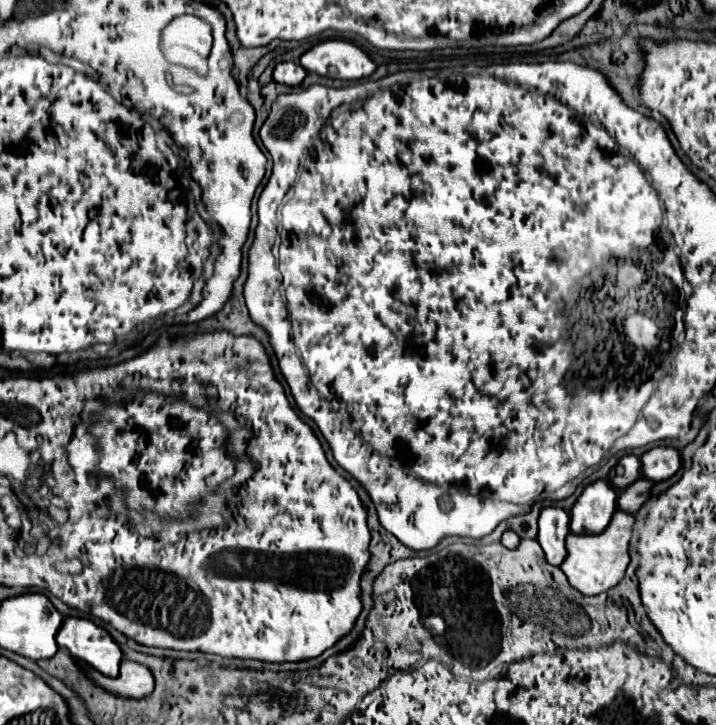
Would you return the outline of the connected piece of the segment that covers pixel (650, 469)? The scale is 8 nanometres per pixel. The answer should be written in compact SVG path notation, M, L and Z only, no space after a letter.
M653 448L641 456L641 478L651 482L667 480L681 468L681 456L675 448Z

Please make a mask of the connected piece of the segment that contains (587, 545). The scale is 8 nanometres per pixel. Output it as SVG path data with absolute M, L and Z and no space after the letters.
M617 510L611 524L601 534L567 534L567 558L559 566L569 584L585 596L597 596L617 586L629 564L629 538L635 518Z

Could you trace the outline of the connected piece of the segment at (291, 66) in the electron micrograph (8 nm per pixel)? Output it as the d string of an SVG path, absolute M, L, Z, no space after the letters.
M279 62L273 70L273 80L287 86L299 86L305 76L307 76L305 68L295 62Z

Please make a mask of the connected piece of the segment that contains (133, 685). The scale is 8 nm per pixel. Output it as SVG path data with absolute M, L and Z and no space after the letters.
M125 660L121 664L121 674L119 678L107 678L95 670L85 670L81 668L89 678L97 678L97 684L107 688L107 690L113 690L115 694L121 694L121 696L127 696L127 698L143 698L147 694L151 694L155 688L154 677L151 676L149 668L147 666L141 666L137 662L131 662L131 660Z

